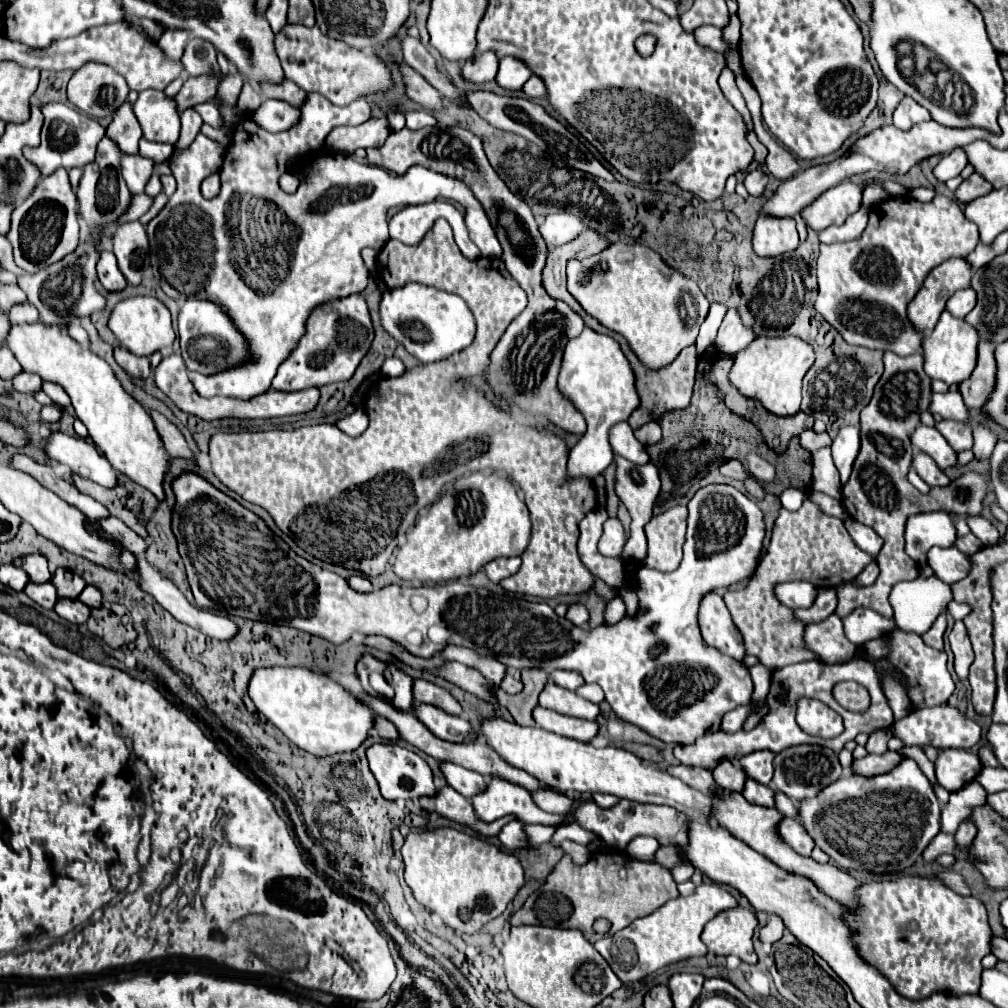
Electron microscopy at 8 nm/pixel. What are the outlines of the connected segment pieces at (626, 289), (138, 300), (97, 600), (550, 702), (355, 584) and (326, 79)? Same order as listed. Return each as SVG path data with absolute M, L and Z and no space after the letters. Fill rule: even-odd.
M616 242L596 256L568 260L568 292L600 324L626 336L648 368L672 364L682 348L694 344L710 306L694 280L664 264L658 252L638 242Z
M134 296L118 302L112 310L108 326L116 334L120 344L136 356L152 356L162 346L172 346L176 338L168 308L158 298L152 298L152 296Z
M86 586L78 598L80 598L86 606L90 606L90 608L98 608L98 606L102 604L102 594L100 594L100 590L98 590L96 586Z
M552 680L540 692L540 706L554 708L560 714L568 714L568 716L576 716L576 718L584 718L584 720L594 720L600 712L598 704L592 704L592 702L580 698L576 692L556 686Z
M350 576L350 578L348 578L348 584L350 584L354 590L358 590L358 592L372 592L372 590L374 590L372 584L370 584L370 580L364 578L364 576Z
M286 24L278 34L274 34L274 48L288 80L298 84L304 92L318 92L326 96L336 106L348 106L360 96L372 96L374 92L388 90L392 86L390 72L378 56L324 36L316 26L304 28L300 24Z

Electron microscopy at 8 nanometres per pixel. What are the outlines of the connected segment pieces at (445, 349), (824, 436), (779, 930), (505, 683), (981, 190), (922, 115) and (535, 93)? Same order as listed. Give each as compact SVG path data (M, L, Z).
M404 284L382 294L380 300L380 324L422 364L448 358L454 352L464 350L474 340L474 316L464 300L456 294L442 292L424 284Z
M810 428L810 430L804 430L804 432L800 434L799 440L802 442L802 446L804 446L806 450L810 450L810 452L816 452L816 450L832 444L832 438L828 436L828 432L820 432L820 434L818 434L818 432L814 432L812 428Z
M770 916L768 924L760 930L760 940L768 942L768 944L774 944L782 938L782 934L784 934L784 922L778 916Z
M506 672L506 674L504 674L504 680L500 682L500 688L502 688L504 692L508 692L508 694L516 694L516 692L522 690L522 682L514 680L514 676L512 676L510 672Z
M974 172L970 178L966 178L966 180L958 186L958 190L956 190L954 194L956 194L956 198L958 198L960 202L968 204L970 200L974 200L974 198L978 198L978 196L988 194L990 190L992 190L992 184L988 184L988 180L984 180L980 174Z
M904 96L902 102L898 104L898 108L894 110L894 126L900 130L910 130L912 126L926 122L930 118L932 118L930 112L908 96Z
M532 76L526 84L524 84L524 94L528 94L530 98L542 98L546 96L546 88L544 88L544 80L540 80L540 76Z

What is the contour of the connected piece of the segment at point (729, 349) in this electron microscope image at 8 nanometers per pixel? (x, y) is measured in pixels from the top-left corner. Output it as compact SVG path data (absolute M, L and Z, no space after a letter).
M730 308L724 316L724 322L718 330L718 336L716 336L716 346L720 352L724 354L730 354L730 356L736 356L742 348L746 348L752 340L756 338L754 334L754 328L746 326L742 320L740 320L740 314L736 308Z

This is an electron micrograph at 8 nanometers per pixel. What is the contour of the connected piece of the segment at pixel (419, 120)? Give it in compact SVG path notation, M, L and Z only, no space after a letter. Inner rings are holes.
M410 110L406 112L406 126L410 130L420 130L424 126L434 126L436 118L428 110Z

